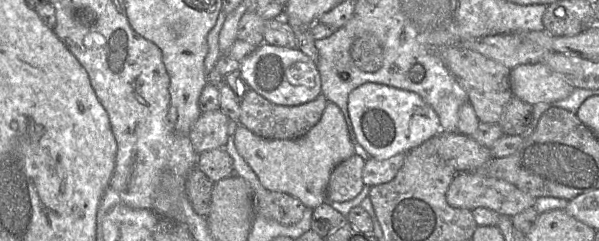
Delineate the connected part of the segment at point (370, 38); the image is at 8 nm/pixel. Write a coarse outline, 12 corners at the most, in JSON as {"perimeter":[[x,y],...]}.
{"perimeter":[[371,32],[355,38],[350,48],[355,65],[376,72],[383,47]]}

